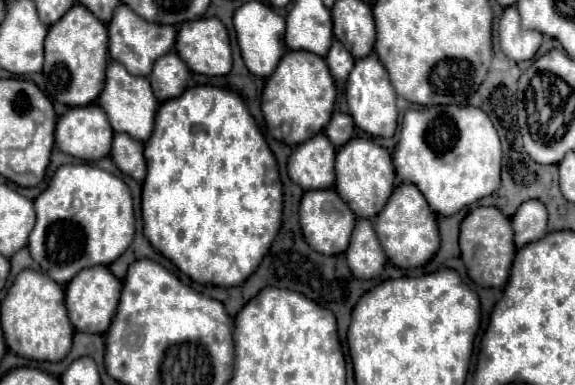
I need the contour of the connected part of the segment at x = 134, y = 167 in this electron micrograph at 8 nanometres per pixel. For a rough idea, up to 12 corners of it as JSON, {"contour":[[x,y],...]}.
{"contour":[[115,134],[111,158],[123,174],[143,182],[143,144]]}

